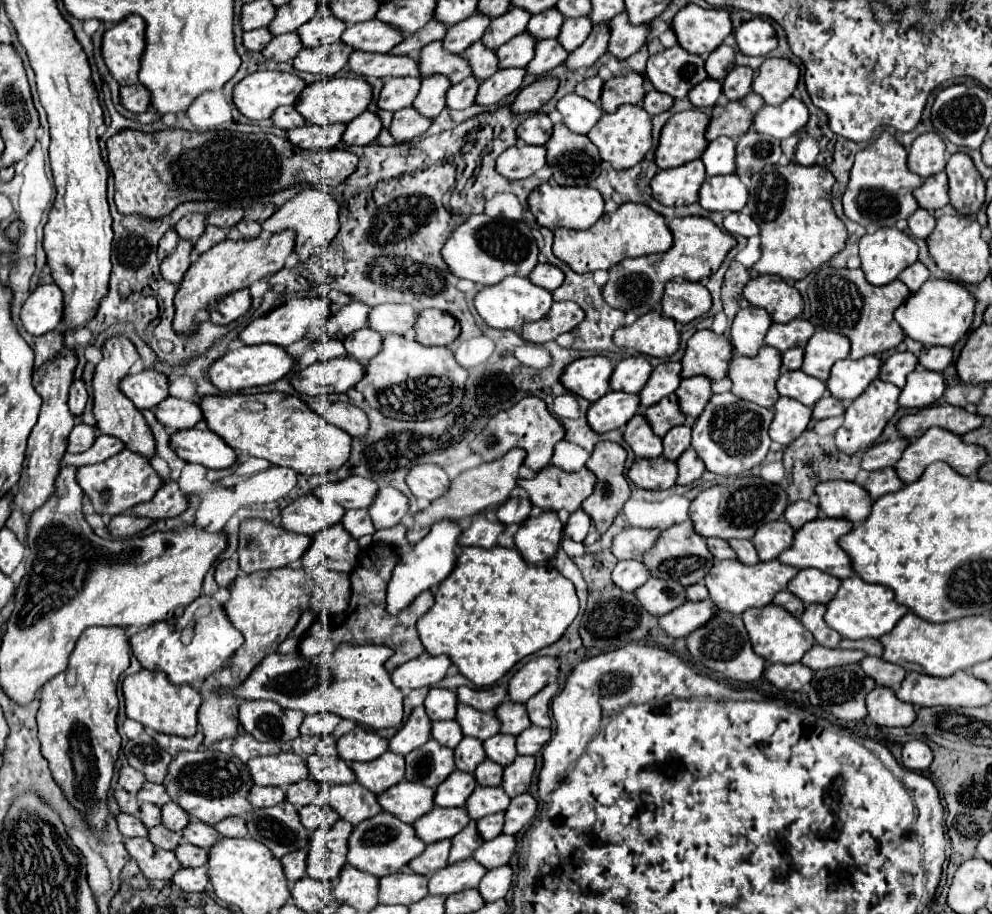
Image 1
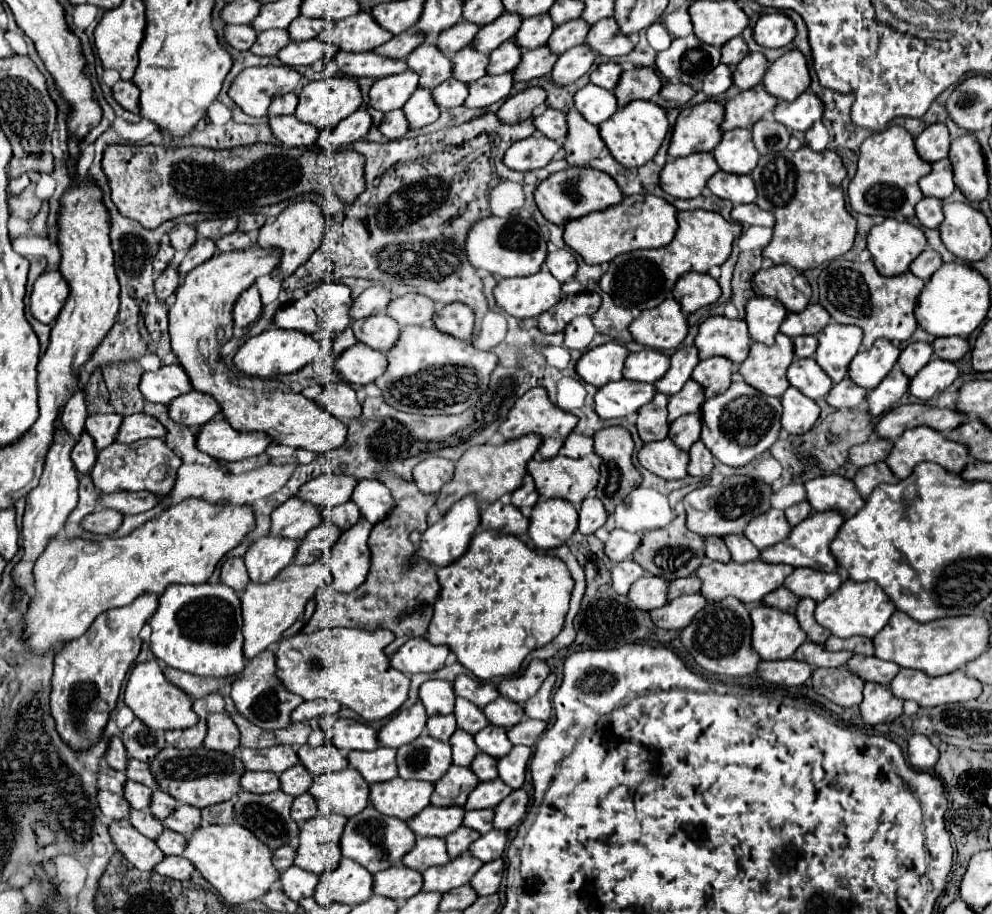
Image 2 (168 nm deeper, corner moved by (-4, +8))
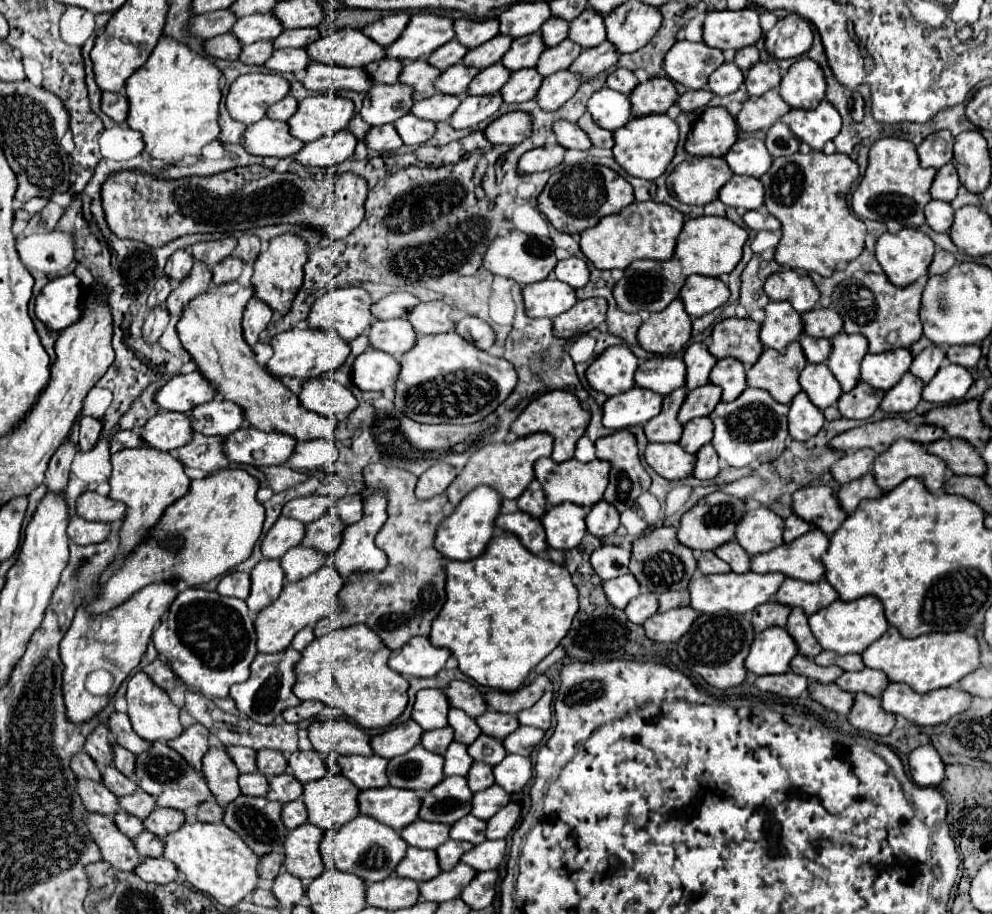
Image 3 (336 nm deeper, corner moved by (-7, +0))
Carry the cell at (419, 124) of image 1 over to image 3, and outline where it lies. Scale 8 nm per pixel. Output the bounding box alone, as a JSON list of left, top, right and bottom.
[366,123,402,153]

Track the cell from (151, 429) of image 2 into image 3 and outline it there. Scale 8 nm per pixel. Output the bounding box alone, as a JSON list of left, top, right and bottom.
[142,411,192,451]

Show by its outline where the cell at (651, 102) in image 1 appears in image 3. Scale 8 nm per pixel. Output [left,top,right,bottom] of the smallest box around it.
[676,89,712,113]

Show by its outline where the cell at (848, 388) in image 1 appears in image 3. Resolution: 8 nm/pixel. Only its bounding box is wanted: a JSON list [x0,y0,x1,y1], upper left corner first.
[860,349,910,391]

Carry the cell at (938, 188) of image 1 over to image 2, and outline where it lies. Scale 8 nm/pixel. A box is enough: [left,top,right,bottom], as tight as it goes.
[919,159,955,199]

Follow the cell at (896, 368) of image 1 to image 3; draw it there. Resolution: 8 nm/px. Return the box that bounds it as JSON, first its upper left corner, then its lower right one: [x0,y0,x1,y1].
[910,345,946,383]

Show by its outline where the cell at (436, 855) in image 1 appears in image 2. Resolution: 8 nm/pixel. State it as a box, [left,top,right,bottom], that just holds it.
[403,837,449,871]

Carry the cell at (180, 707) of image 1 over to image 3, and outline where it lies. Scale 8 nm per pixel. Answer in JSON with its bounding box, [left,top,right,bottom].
[126,671,184,741]

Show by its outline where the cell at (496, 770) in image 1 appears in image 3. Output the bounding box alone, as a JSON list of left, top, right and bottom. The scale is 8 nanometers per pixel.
[468,761,496,791]

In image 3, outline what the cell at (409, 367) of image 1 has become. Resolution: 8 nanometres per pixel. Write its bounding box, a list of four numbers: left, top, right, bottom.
[394,333,516,423]

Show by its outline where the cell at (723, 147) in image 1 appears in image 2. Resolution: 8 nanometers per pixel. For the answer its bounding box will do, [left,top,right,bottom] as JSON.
[713,129,759,173]

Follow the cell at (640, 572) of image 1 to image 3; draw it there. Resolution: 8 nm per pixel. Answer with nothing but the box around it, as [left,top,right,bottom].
[604,573,640,609]

